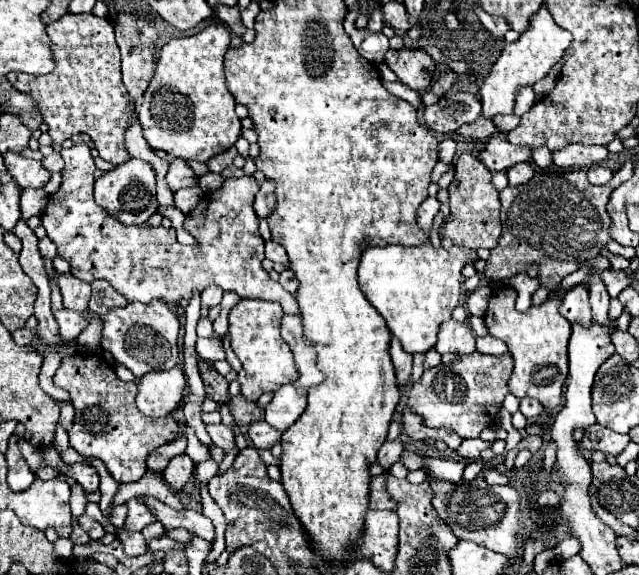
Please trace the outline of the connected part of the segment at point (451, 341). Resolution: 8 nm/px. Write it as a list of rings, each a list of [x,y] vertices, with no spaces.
[[[454,319],[446,321],[440,327],[438,333],[438,343],[436,343],[436,351],[438,353],[458,353],[458,355],[468,355],[474,353],[474,335],[472,329],[468,327],[468,323],[458,323]]]

